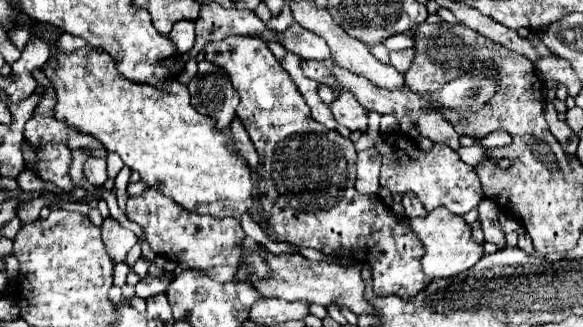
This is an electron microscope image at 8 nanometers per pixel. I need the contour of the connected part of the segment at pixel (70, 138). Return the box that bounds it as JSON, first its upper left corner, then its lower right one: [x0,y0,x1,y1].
[25,85,103,149]

